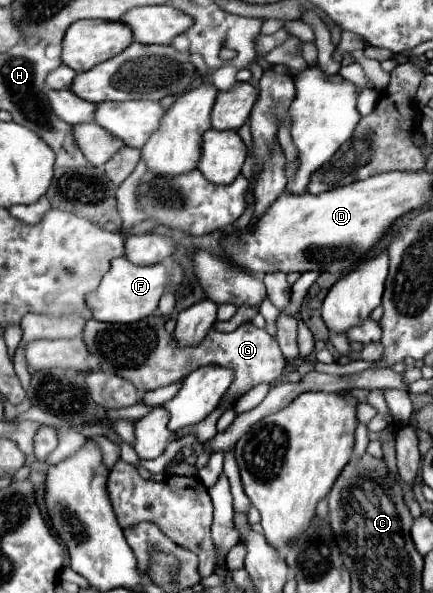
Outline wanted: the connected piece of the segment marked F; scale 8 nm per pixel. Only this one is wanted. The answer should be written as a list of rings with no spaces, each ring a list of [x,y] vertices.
[[[117,257],[111,263],[109,273],[103,277],[97,291],[93,291],[87,297],[87,305],[93,311],[93,317],[97,321],[109,321],[109,323],[135,323],[137,319],[145,319],[155,313],[159,299],[163,295],[163,289],[171,289],[177,293],[177,289],[183,283],[183,267],[177,261],[171,263],[155,263],[155,265],[133,265],[127,257]]]

